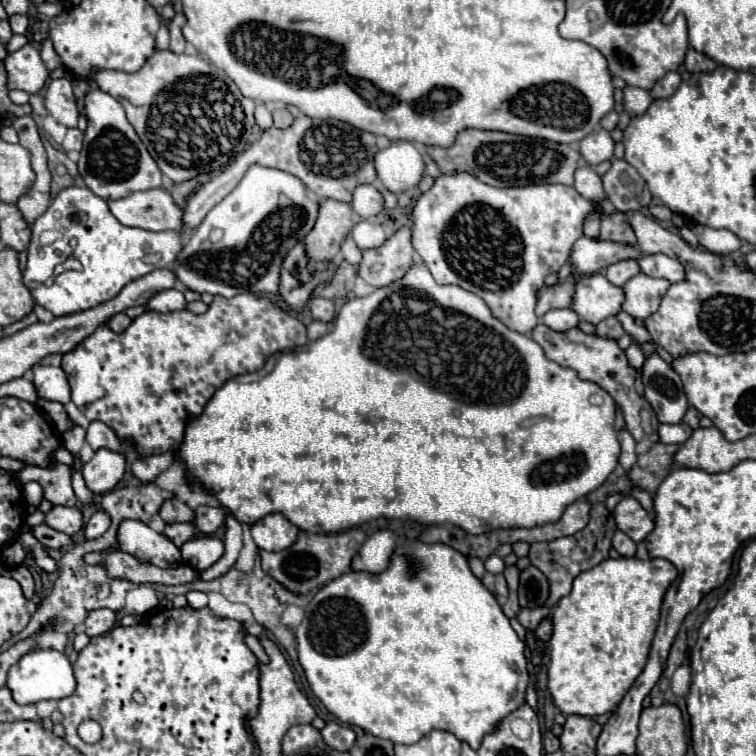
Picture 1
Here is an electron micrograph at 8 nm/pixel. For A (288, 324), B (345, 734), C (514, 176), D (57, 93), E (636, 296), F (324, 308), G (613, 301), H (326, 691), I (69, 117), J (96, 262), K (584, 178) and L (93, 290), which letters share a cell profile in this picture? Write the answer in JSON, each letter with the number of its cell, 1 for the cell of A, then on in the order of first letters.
{"A":1,"B":2,"C":3,"D":4,"E":5,"F":6,"G":7,"H":8,"I":4,"J":9,"K":10,"L":9}

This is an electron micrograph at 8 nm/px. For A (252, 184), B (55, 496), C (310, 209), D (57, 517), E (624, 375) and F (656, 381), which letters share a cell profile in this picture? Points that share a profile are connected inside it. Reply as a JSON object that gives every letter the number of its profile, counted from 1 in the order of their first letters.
{"A":1,"B":2,"C":1,"D":3,"E":4,"F":5}

